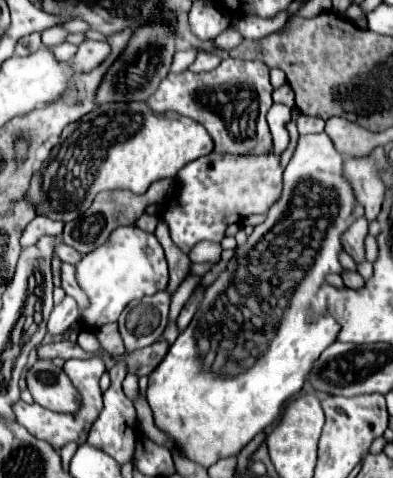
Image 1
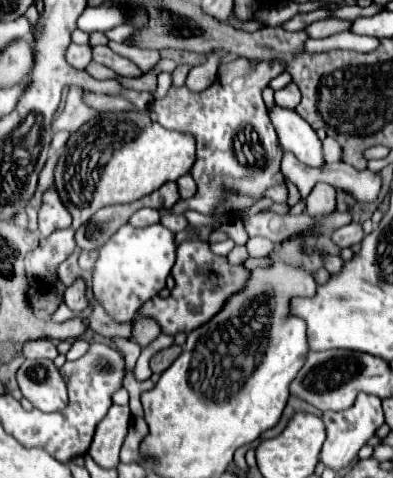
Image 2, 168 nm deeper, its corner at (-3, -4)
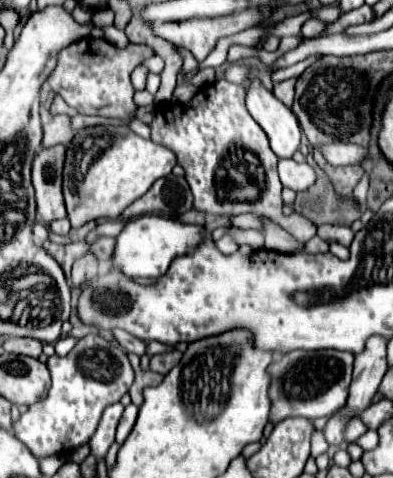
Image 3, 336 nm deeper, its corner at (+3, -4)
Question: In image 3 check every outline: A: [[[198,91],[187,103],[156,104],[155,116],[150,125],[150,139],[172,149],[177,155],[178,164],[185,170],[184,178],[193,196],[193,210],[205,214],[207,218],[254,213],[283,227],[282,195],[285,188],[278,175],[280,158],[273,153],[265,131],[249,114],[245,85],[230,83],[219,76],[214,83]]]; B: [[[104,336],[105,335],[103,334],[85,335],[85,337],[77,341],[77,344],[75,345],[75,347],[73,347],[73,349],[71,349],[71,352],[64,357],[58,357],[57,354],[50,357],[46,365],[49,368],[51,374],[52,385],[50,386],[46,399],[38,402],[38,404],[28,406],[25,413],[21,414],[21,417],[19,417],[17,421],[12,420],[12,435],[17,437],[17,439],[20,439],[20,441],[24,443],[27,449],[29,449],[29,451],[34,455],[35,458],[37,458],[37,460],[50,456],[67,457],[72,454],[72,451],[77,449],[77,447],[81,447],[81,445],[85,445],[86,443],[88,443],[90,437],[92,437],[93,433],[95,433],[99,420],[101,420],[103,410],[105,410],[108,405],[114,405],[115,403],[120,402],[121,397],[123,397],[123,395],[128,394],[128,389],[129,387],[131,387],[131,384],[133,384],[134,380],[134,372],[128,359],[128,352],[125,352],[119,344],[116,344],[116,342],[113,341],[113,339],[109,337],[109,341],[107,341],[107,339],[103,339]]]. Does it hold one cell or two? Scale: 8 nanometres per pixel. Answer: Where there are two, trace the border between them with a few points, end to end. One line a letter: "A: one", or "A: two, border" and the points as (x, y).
A: one
B: one

